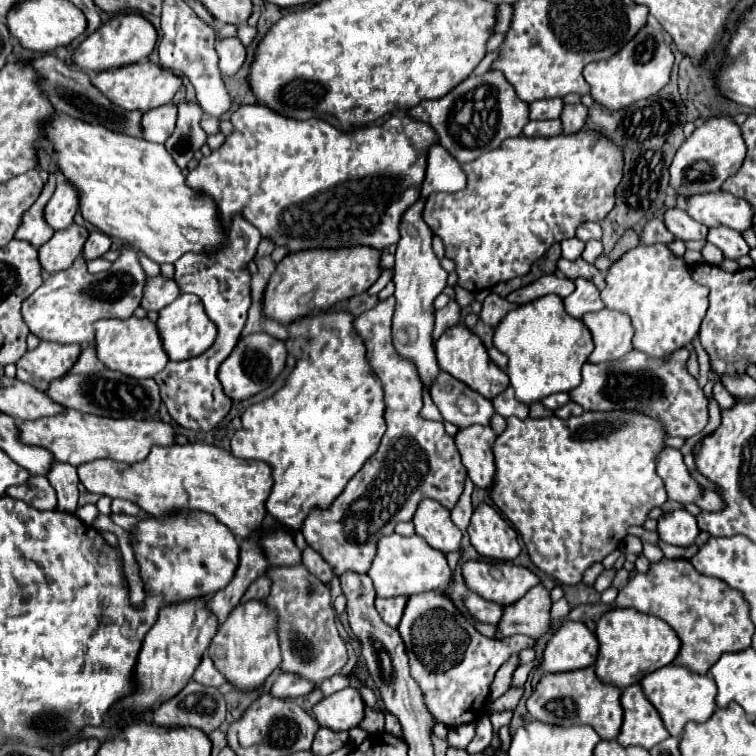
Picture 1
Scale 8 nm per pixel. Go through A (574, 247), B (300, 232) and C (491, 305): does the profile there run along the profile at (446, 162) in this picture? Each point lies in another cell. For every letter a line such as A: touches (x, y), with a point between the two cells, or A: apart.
A: apart
B: touches (426, 166)
C: apart

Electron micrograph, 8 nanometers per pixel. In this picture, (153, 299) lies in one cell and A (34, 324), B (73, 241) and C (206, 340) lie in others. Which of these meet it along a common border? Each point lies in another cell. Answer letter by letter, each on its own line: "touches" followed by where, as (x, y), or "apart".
A: touches (142, 291)
B: apart
C: touches (170, 303)

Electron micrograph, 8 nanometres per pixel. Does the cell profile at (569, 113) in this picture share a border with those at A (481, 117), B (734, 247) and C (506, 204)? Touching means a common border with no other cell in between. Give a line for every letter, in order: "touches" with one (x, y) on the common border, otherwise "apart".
A: apart
B: apart
C: touches (572, 133)

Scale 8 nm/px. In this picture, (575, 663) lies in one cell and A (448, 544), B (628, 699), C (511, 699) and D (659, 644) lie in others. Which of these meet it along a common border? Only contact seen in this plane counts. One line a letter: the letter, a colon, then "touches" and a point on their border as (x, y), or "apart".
A: apart
B: apart
C: apart
D: touches (598, 647)

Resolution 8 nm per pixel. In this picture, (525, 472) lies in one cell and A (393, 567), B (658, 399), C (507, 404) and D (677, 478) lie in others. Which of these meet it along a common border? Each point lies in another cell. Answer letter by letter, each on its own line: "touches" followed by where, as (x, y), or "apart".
A: apart
B: touches (634, 412)
C: touches (517, 417)
D: touches (659, 474)

